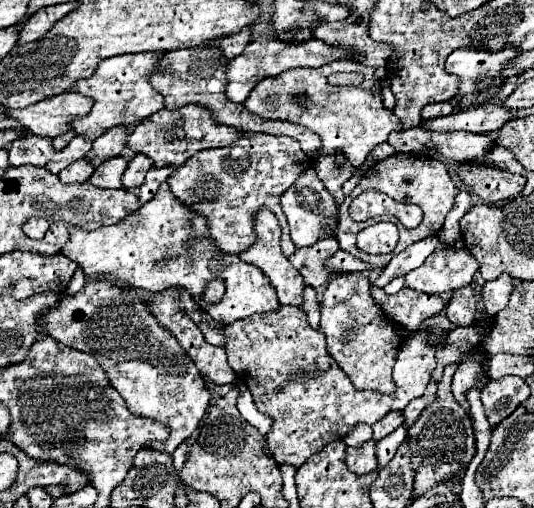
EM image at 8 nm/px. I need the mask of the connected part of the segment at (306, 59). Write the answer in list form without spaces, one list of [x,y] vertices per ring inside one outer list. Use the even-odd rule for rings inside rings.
[[[259,36],[255,40],[251,40],[245,50],[233,58],[227,66],[227,88],[225,88],[225,94],[229,96],[229,100],[233,102],[245,102],[245,96],[249,96],[249,92],[253,90],[253,86],[257,82],[261,82],[263,78],[267,76],[277,76],[279,72],[285,72],[285,70],[291,70],[291,68],[299,68],[299,66],[307,66],[307,68],[317,68],[317,66],[323,66],[335,58],[353,58],[351,52],[345,52],[337,46],[329,46],[321,40],[305,40],[305,42],[283,42],[279,40],[277,36]]]

